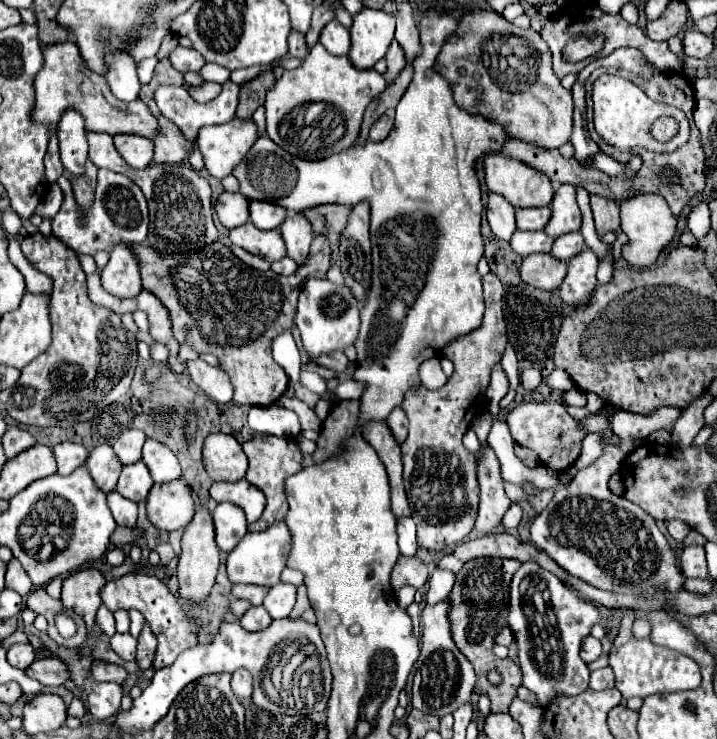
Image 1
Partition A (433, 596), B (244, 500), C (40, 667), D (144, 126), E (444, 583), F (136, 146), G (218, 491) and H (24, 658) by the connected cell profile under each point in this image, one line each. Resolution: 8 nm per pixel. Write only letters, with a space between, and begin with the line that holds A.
A E
B G
C
D
F
H

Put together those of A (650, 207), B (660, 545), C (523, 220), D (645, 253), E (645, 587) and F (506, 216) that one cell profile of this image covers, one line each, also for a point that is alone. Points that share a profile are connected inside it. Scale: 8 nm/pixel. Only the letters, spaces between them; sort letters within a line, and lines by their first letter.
A D
B E
C
F

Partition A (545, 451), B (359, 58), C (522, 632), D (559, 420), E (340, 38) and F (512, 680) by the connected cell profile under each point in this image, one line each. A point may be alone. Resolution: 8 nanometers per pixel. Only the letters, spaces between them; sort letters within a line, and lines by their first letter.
A D
B
C
E
F

